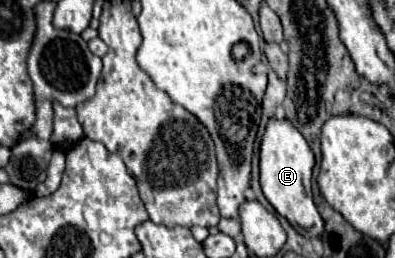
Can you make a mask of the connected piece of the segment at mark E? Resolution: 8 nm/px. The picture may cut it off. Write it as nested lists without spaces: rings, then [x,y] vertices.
[[[270,119],[262,145],[260,145],[260,173],[262,173],[262,191],[268,203],[276,209],[278,215],[286,217],[288,223],[298,231],[302,231],[312,239],[324,233],[324,221],[312,201],[312,167],[314,167],[314,153],[308,147],[302,133],[290,121]]]

